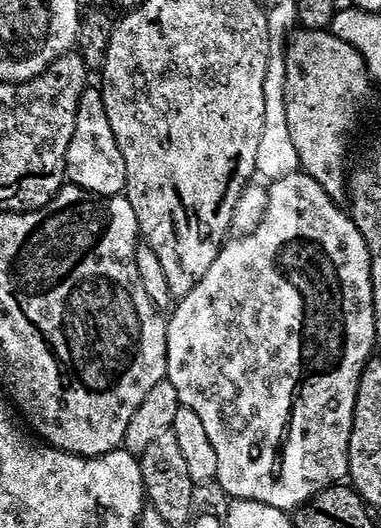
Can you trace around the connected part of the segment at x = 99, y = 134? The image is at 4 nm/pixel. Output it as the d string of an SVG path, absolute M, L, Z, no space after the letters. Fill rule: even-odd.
M89 89L83 95L69 167L73 172L74 182L92 195L123 195L129 187L127 161L111 124L111 112L107 109L104 92L99 91Z

